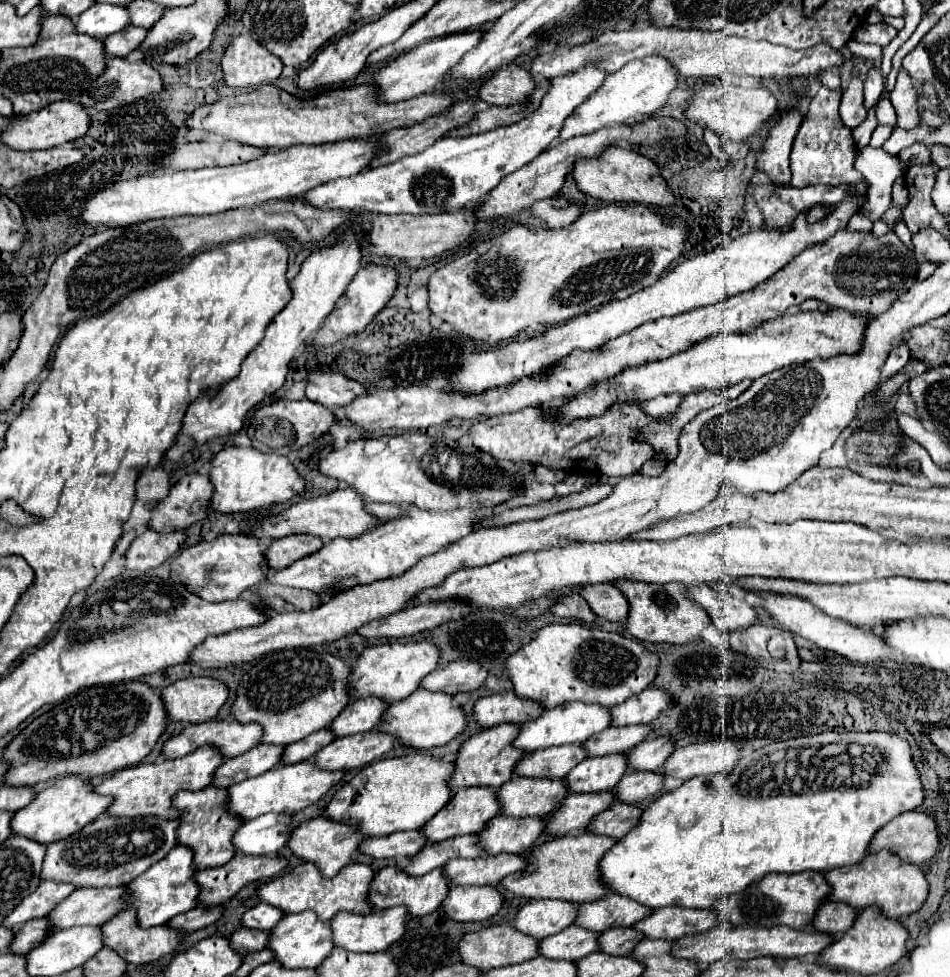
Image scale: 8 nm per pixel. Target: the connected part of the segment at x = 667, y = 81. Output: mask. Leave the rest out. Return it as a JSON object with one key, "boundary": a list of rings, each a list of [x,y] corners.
{"boundary":[[[646,56],[640,60],[632,60],[626,66],[622,66],[618,72],[610,74],[600,86],[598,94],[594,98],[586,100],[570,118],[566,118],[566,126],[562,128],[562,140],[570,140],[574,136],[590,134],[600,128],[612,126],[612,124],[626,124],[632,122],[638,116],[652,116],[658,108],[662,108],[668,100],[668,94],[678,86],[678,72],[674,64],[664,56]]]}

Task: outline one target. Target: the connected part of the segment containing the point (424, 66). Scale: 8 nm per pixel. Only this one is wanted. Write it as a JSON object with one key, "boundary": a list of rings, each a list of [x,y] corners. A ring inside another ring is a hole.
{"boundary":[[[480,30],[446,36],[442,40],[432,40],[432,42],[420,44],[414,50],[398,56],[398,60],[388,62],[384,68],[374,72],[374,84],[380,88],[380,100],[398,102],[398,100],[414,98],[422,92],[434,90],[444,80],[444,76],[462,60],[462,56],[468,50],[474,50],[482,42],[482,36],[484,36],[484,32],[480,32]]]}

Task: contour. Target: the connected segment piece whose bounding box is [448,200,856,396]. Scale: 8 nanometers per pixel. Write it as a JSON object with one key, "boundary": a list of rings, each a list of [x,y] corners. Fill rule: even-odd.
{"boundary":[[[846,200],[836,210],[832,210],[832,214],[828,214],[822,222],[816,224],[808,224],[804,212],[794,220],[792,230],[788,232],[756,228],[736,240],[718,246],[712,252],[684,260],[666,276],[662,276],[656,284],[632,294],[626,300],[614,300],[592,314],[580,314],[578,318],[568,320],[562,326],[550,326],[546,328],[544,336],[534,336],[526,342],[510,342],[494,350],[470,354],[468,358],[462,360],[458,372],[454,372],[448,378],[448,386],[452,392],[458,392],[462,396],[482,394],[492,388],[504,388],[522,378],[534,378],[544,374],[546,370],[554,368],[564,356],[568,356],[574,348],[596,350],[604,346],[608,340],[618,338],[620,334],[626,334],[646,322],[654,322],[664,316],[678,316],[682,312],[702,308],[726,300],[730,296],[742,294],[746,290],[752,290],[754,286],[758,286],[758,282],[764,282],[766,278],[770,278],[770,274],[782,270],[782,266],[786,266],[792,258],[796,258],[806,246],[830,238],[830,234],[846,226],[854,214],[856,214],[856,204]]]}

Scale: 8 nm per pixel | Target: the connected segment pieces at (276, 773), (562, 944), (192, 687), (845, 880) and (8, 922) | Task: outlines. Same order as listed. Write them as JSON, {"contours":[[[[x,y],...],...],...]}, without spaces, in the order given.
{"contours":[[[[298,762],[298,764],[280,764],[274,770],[260,774],[256,778],[238,782],[228,788],[230,792],[230,810],[238,812],[240,818],[252,820],[268,812],[300,812],[306,806],[318,802],[334,784],[338,784],[344,776],[344,770],[322,770],[314,762]]],[[[568,926],[566,930],[544,938],[540,942],[540,954],[546,958],[562,956],[562,960],[580,960],[600,950],[598,938],[600,932],[592,932],[580,926]]],[[[200,676],[178,680],[162,690],[168,718],[180,722],[212,720],[228,700],[228,686],[216,678]]],[[[892,850],[868,854],[858,866],[830,870],[830,872],[826,872],[826,880],[834,886],[834,890],[828,898],[830,902],[832,900],[846,902],[846,904],[854,906],[856,910],[862,910],[866,906],[880,906],[882,912],[894,920],[904,920],[910,914],[918,912],[924,906],[928,892],[930,892],[930,884],[926,880],[924,870],[916,864],[904,862]]],[[[42,880],[38,890],[30,894],[30,898],[24,898],[4,920],[4,926],[10,928],[20,928],[24,922],[40,918],[50,914],[64,898],[68,898],[76,886],[66,884],[66,882],[54,882],[54,880]]]]}

